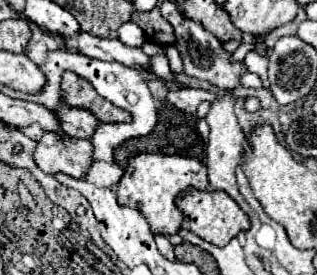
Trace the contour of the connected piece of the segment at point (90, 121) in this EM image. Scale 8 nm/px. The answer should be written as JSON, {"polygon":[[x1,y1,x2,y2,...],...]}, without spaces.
{"polygon":[[62,106,56,112,62,132,74,138,90,138,102,122,86,108,72,108,72,106]]}

